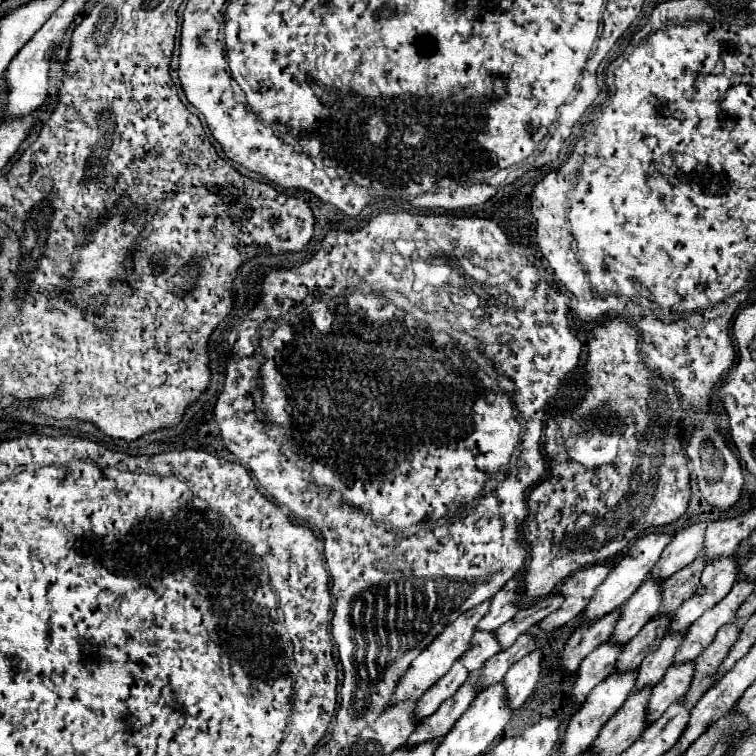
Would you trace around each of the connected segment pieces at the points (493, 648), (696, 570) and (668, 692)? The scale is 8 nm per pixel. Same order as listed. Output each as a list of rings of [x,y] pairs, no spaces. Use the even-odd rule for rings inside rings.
[[[476,632],[472,638],[472,646],[470,646],[468,654],[462,656],[464,666],[468,666],[468,670],[478,670],[486,664],[488,658],[492,658],[500,650],[502,650],[502,646],[496,640],[494,632]]]
[[[698,556],[694,562],[668,578],[668,586],[664,586],[664,606],[660,606],[660,614],[670,614],[678,610],[688,598],[692,598],[696,586],[700,586],[700,574],[706,564],[708,558]]]
[[[694,660],[672,664],[672,670],[668,670],[668,674],[664,674],[664,678],[652,690],[652,698],[648,702],[648,722],[660,718],[660,714],[664,714],[666,708],[672,702],[676,702],[676,698],[684,698],[692,682],[694,668],[696,668]]]

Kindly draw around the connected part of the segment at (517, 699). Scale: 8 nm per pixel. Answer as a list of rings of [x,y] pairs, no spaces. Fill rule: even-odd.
[[[534,650],[506,672],[504,682],[512,708],[520,708],[526,702],[526,698],[534,692],[542,672],[542,656],[542,650]]]

